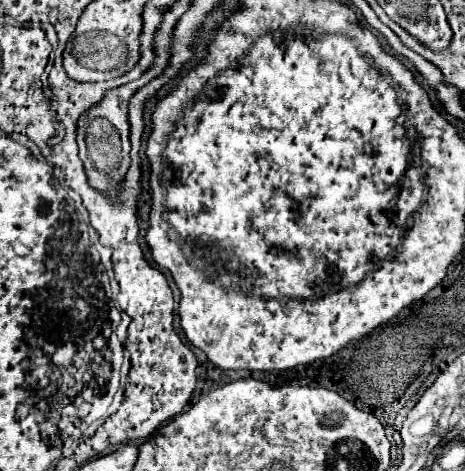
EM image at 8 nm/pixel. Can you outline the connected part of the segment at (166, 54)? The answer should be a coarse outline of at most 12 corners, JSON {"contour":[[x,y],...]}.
{"contour":[[172,29],[155,33],[153,66],[140,78],[146,85],[158,77],[170,58]]}

